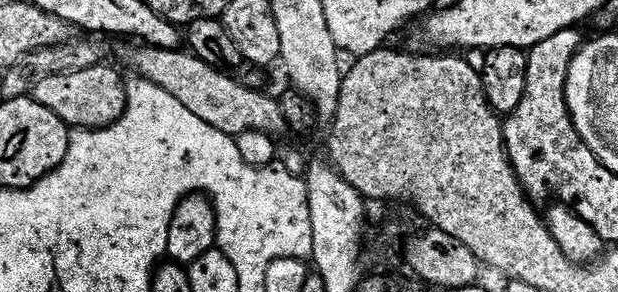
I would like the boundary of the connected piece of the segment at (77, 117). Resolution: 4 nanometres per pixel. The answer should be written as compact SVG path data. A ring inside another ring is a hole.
M109 64L84 68L84 72L68 72L67 74L53 74L44 80L40 80L32 91L33 98L44 108L56 112L60 120L71 128L80 130L103 130L105 126L112 125L126 111L126 82Z

